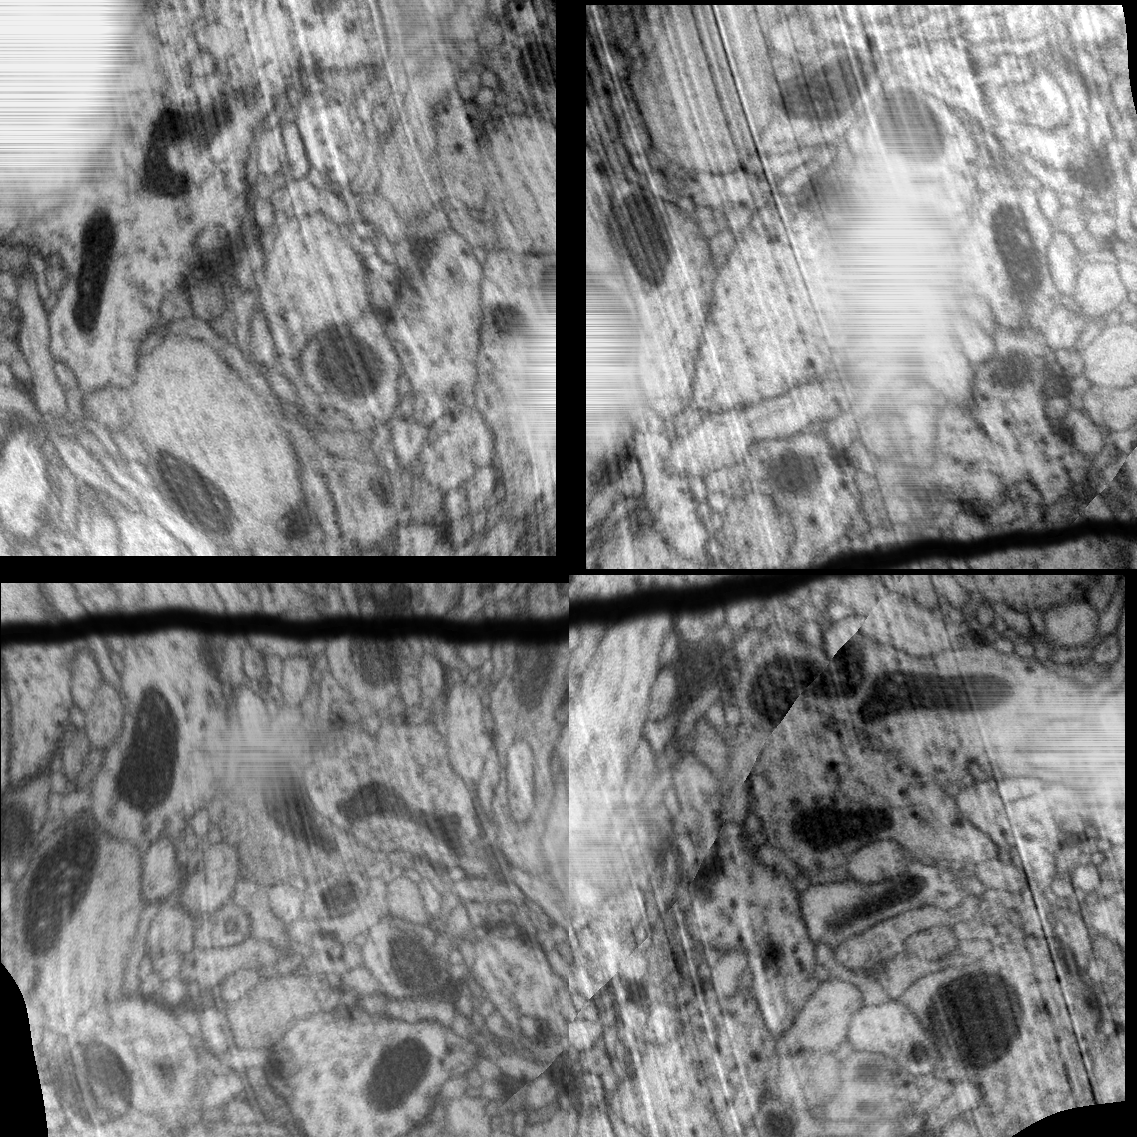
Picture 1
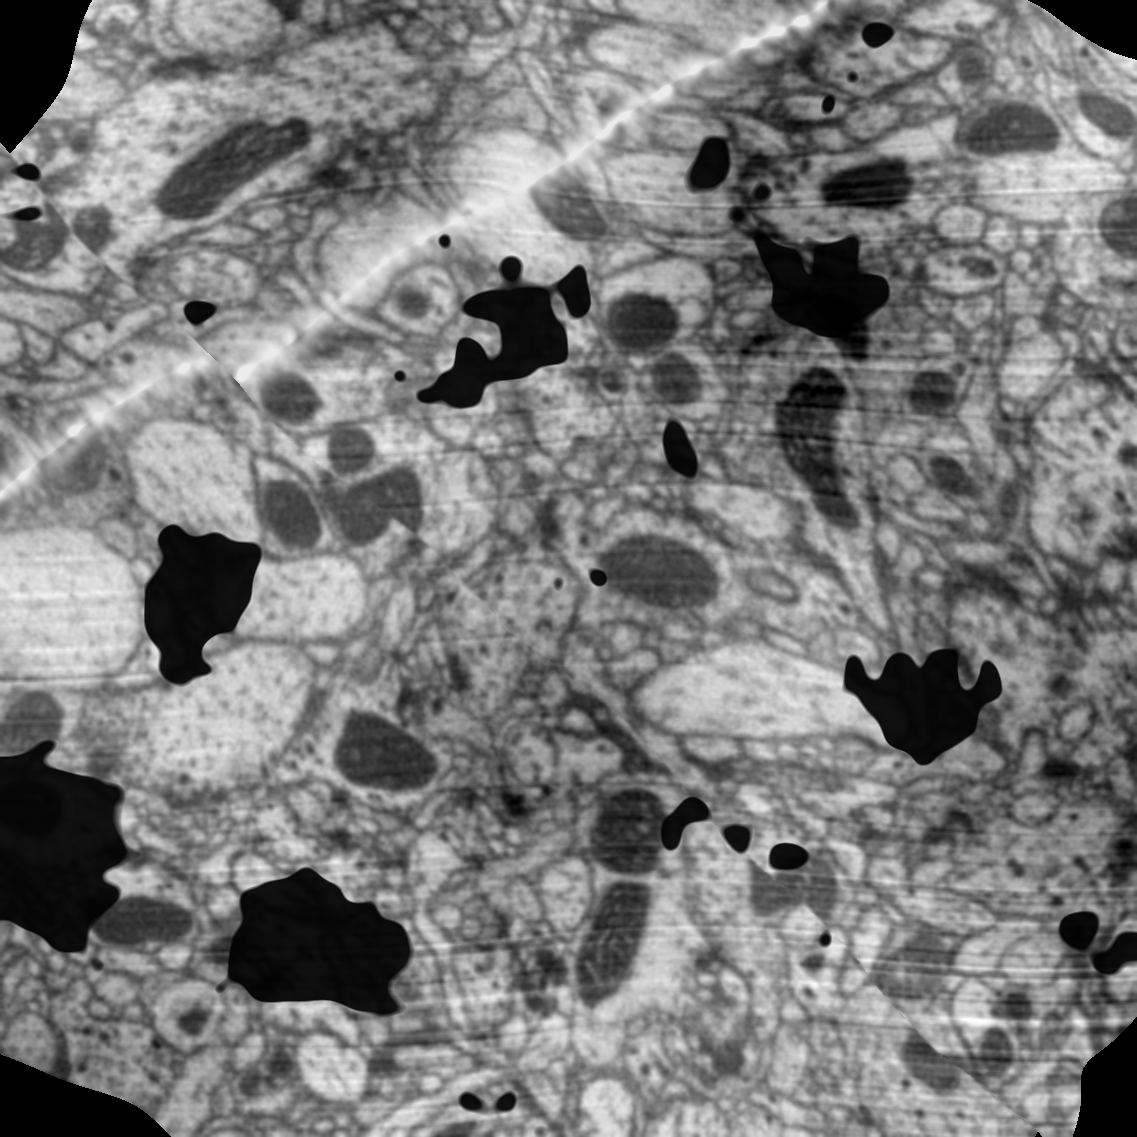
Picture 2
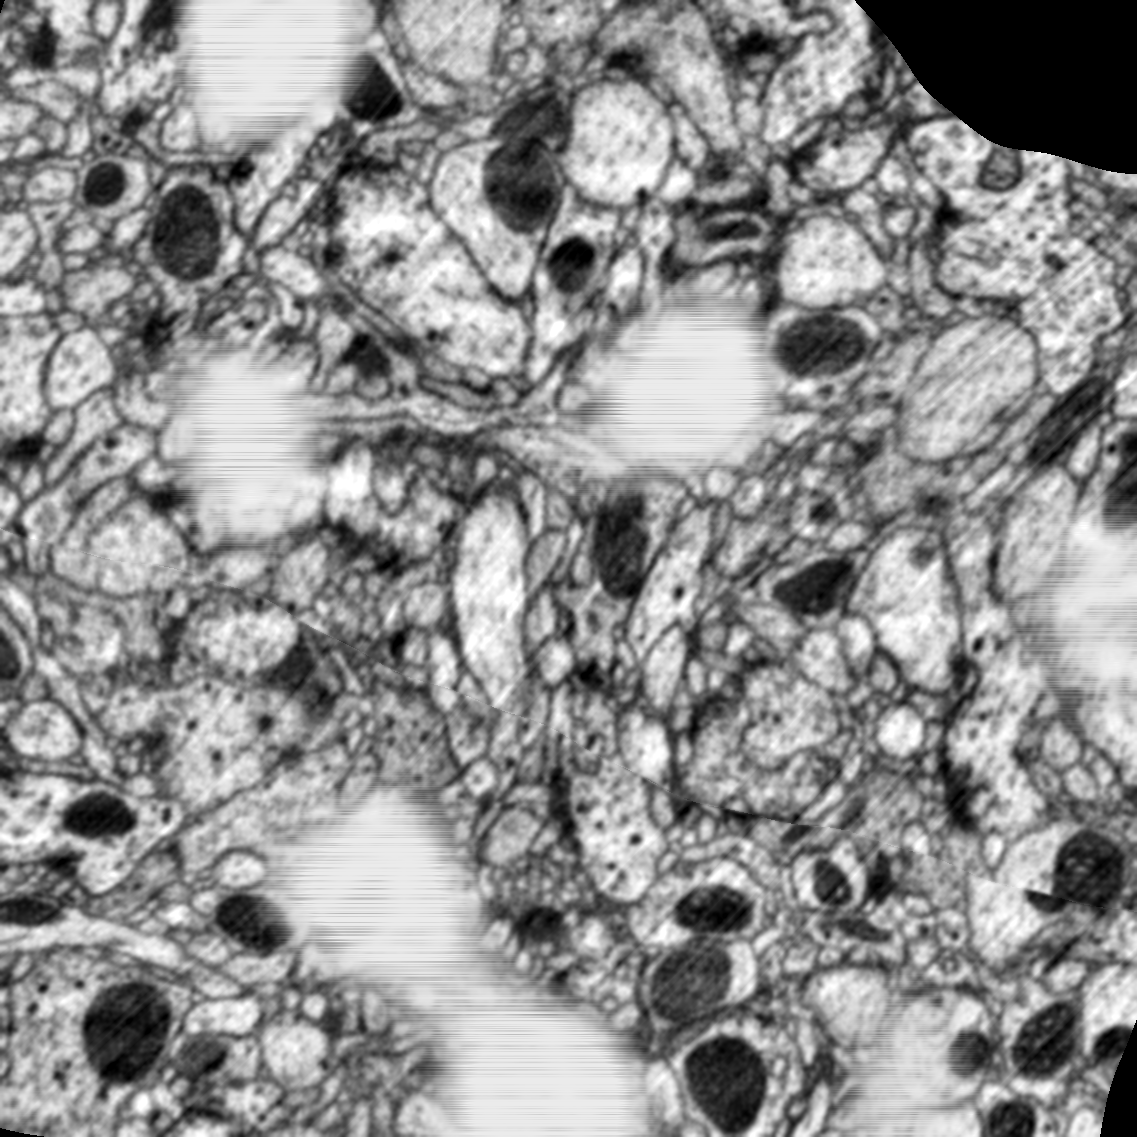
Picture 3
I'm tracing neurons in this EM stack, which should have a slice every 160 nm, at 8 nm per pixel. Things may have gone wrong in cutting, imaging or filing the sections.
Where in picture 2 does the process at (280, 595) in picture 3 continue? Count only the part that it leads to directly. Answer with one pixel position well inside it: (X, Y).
(527, 905)

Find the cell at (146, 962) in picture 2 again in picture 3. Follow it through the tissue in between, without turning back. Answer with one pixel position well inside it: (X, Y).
(179, 132)

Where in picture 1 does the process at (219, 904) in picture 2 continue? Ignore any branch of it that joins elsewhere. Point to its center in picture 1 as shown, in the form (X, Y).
(976, 345)

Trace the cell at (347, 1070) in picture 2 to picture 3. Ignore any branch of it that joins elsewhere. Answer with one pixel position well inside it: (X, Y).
(78, 367)

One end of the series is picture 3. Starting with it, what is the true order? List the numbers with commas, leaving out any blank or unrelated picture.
3, 1, 2

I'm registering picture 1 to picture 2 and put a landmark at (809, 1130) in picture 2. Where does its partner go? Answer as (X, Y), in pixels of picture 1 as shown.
(1097, 909)

